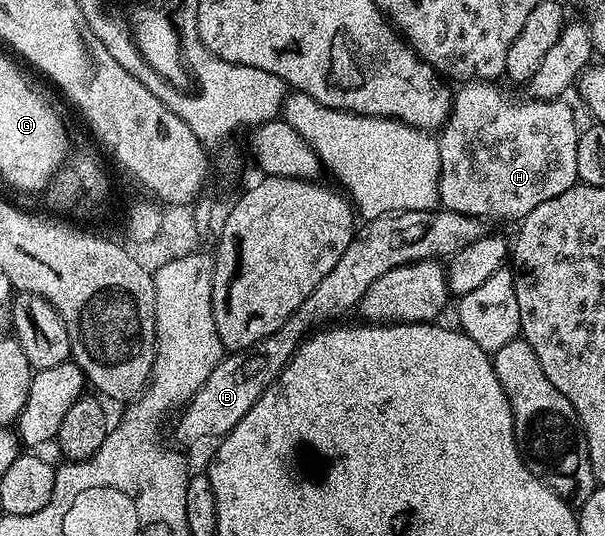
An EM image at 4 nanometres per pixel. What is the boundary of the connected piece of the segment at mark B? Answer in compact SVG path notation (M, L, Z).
M444 208L380 214L378 218L368 219L364 225L362 230L360 227L354 233L343 256L339 256L339 264L335 264L335 268L331 268L331 272L319 280L319 288L315 288L315 292L311 292L311 296L299 304L297 311L279 329L246 350L226 353L211 376L203 380L201 387L190 396L180 411L181 419L177 422L179 441L201 442L204 438L220 440L232 432L235 424L239 424L239 420L251 412L255 400L259 400L269 385L277 381L306 335L330 320L340 319L337 317L347 313L352 306L354 309L367 288L371 288L371 284L375 284L383 272L391 272L391 268L406 266L408 262L448 259L463 248L475 244L487 233L486 223L482 219Z

